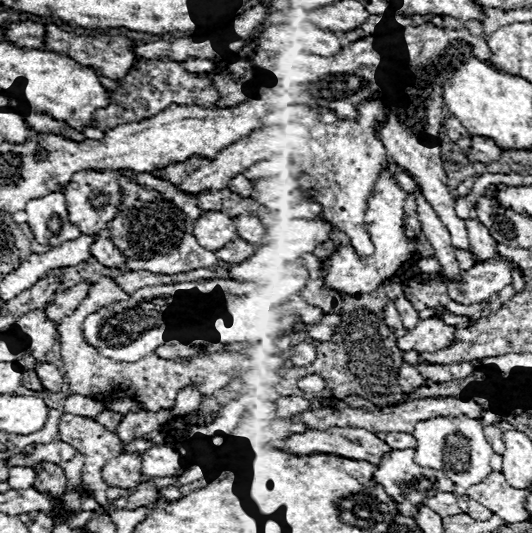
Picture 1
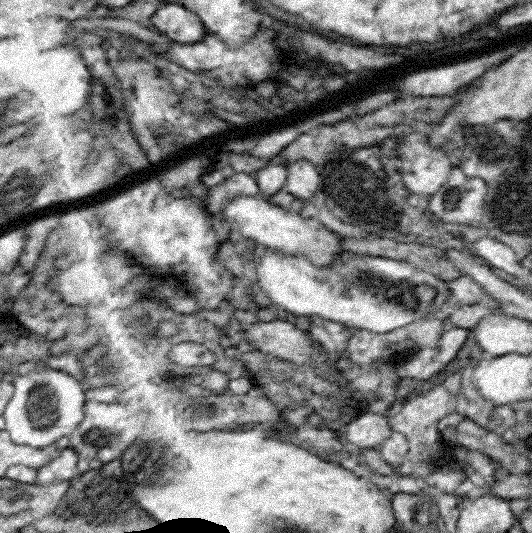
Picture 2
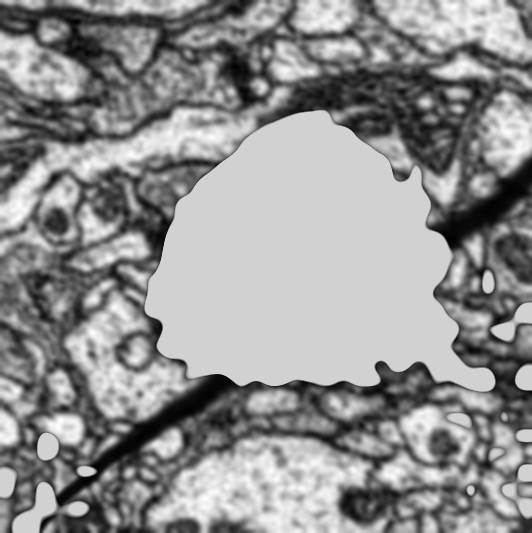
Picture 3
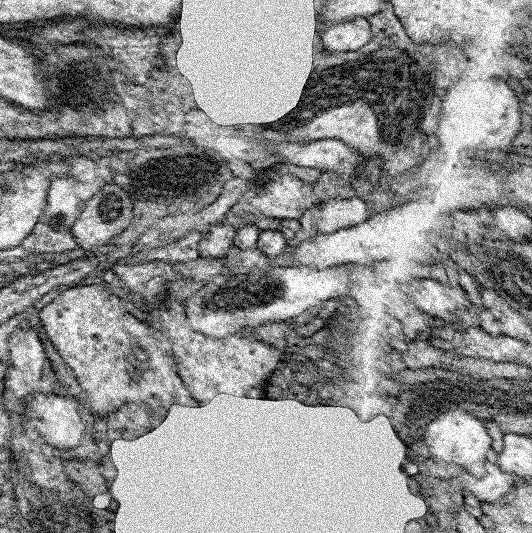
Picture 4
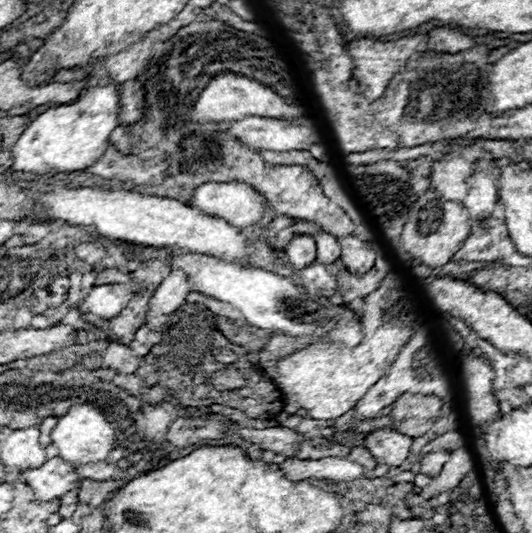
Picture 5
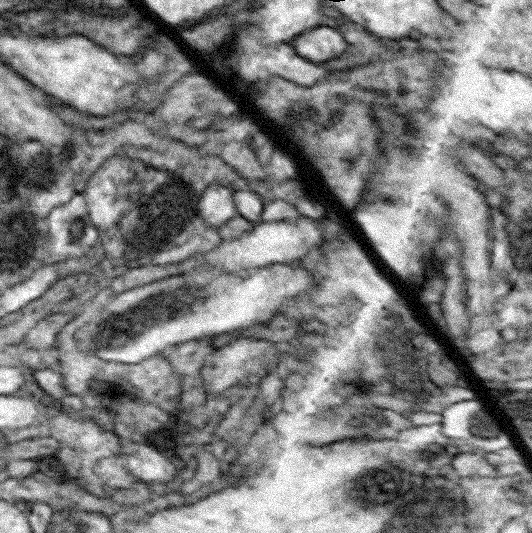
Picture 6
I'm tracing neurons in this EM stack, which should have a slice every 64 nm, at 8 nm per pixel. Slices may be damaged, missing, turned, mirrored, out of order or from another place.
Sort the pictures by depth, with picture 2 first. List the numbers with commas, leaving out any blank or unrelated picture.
2, 6, 1, 3, 4, 5

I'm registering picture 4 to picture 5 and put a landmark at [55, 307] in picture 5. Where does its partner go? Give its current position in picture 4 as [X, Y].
[479, 310]

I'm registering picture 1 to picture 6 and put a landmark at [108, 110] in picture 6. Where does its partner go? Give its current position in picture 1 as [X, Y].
[88, 125]

